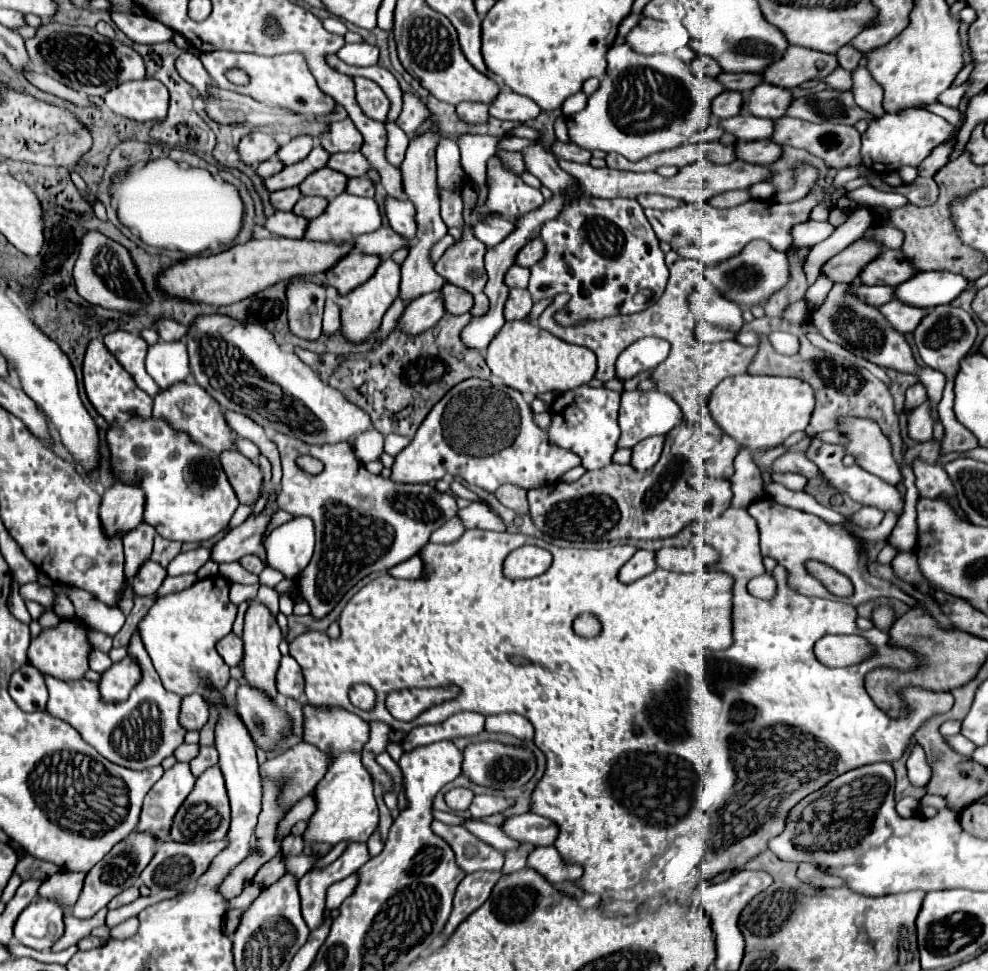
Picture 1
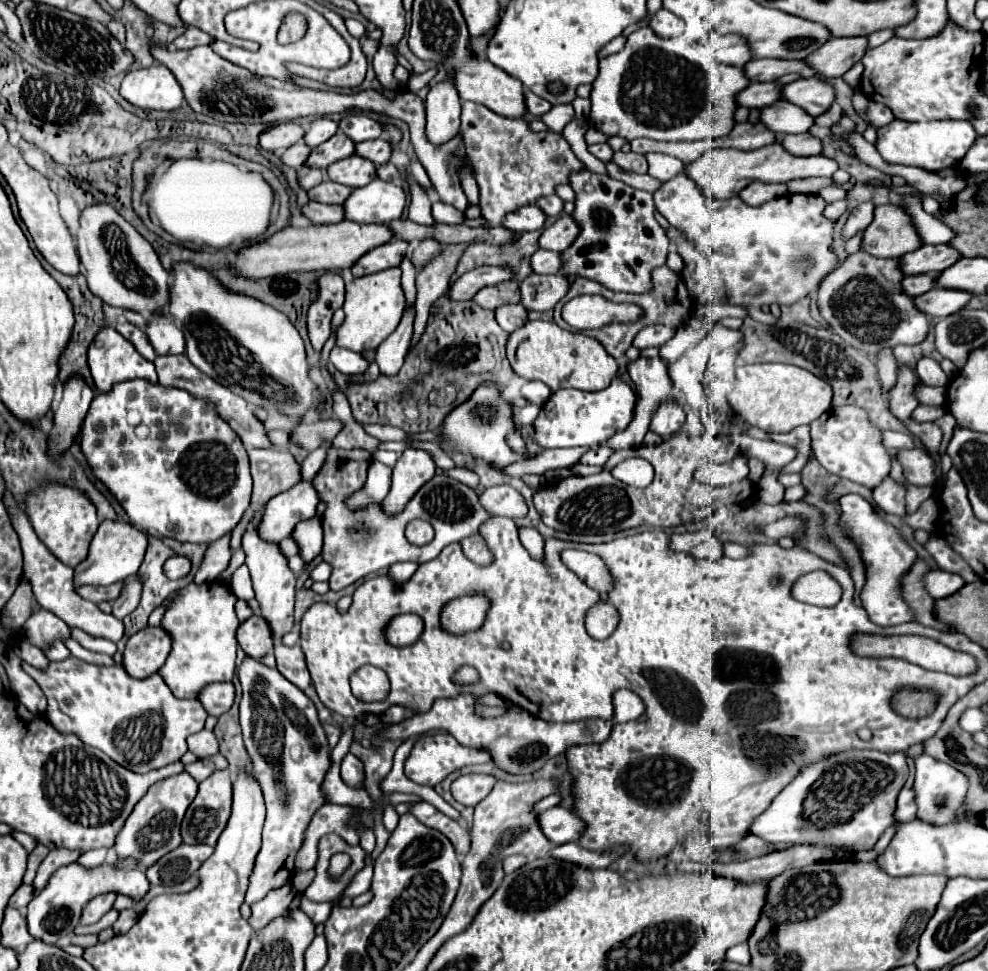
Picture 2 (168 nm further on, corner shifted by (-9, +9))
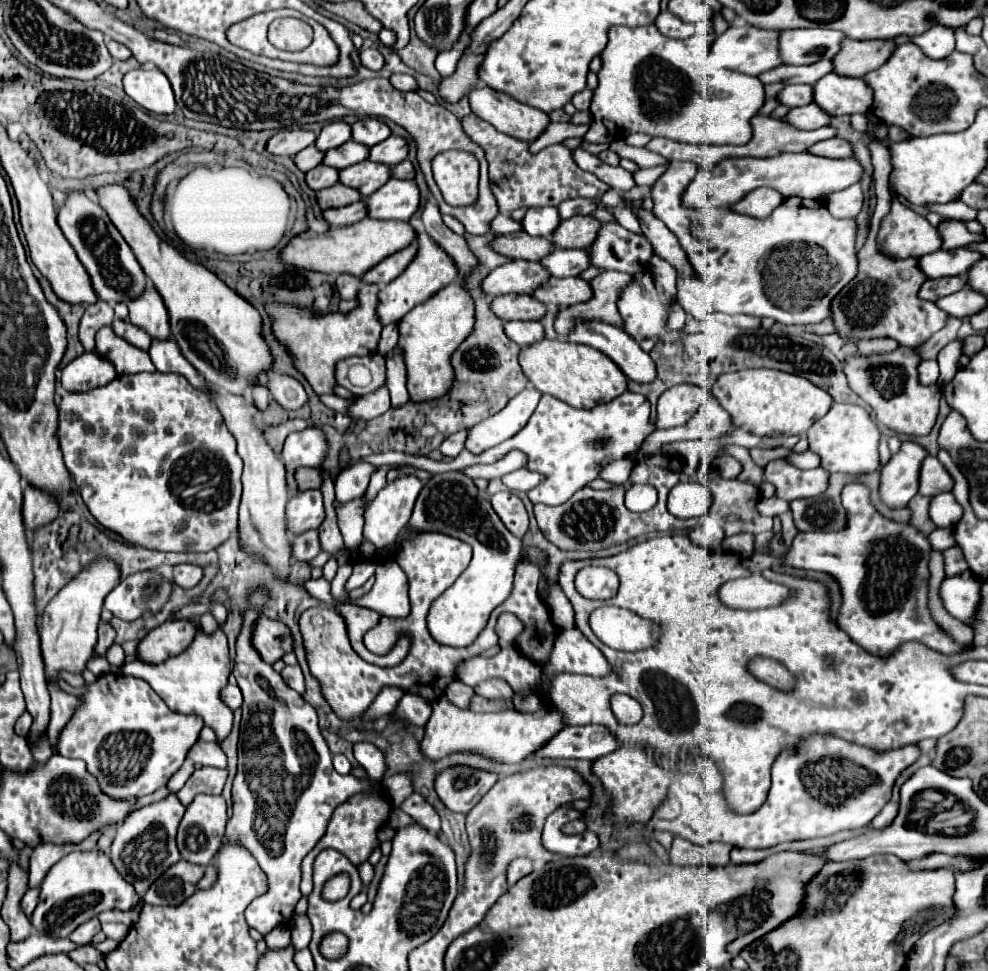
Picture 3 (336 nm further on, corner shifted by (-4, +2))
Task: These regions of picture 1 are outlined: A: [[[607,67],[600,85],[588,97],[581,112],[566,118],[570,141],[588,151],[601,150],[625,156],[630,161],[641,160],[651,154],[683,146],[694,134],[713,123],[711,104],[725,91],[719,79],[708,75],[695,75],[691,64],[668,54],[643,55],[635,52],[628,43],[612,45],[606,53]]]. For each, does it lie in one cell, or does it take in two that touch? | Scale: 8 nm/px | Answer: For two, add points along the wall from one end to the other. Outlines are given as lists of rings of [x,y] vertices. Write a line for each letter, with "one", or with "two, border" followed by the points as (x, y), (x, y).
A: one

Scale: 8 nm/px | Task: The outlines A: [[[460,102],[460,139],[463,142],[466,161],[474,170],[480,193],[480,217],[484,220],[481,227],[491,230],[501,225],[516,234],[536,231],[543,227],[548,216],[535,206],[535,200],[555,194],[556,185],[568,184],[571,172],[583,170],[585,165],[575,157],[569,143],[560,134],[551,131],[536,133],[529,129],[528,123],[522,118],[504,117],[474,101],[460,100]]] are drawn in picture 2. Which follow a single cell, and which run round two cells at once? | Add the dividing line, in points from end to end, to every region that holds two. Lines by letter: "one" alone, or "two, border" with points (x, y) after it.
A: two, border (534, 204), (520, 206), (508, 212), (500, 222), (501, 224)

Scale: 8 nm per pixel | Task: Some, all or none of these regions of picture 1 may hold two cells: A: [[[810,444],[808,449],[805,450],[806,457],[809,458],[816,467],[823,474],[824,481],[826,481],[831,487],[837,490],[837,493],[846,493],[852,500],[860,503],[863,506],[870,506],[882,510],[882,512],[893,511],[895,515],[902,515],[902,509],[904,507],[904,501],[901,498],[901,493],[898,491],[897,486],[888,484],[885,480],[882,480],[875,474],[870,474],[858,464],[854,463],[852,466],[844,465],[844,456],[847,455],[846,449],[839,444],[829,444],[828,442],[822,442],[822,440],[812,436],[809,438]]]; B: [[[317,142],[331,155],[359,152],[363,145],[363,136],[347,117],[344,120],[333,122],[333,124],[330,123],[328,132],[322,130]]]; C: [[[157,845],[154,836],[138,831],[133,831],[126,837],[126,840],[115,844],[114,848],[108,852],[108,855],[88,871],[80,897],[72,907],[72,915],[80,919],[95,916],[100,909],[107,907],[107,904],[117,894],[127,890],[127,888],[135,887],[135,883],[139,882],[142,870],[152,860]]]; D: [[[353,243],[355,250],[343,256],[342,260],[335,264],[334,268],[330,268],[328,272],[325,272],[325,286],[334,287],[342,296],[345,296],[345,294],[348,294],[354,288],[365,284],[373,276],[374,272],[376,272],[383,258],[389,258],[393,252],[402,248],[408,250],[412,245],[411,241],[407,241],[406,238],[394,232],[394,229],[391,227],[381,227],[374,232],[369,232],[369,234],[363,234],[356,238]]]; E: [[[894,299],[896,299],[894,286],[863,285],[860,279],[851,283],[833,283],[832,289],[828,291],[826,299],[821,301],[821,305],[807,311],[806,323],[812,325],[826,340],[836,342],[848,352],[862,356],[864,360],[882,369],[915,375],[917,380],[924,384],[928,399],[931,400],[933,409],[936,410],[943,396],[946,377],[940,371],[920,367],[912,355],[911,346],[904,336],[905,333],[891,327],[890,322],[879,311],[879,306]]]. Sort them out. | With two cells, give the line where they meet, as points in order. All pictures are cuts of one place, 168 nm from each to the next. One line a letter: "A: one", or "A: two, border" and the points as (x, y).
A: one
B: one
C: one
D: two, border (355, 250), (369, 253), (383, 257)
E: two, border (863, 285), (858, 285), (852, 290), (861, 299), (878, 307)

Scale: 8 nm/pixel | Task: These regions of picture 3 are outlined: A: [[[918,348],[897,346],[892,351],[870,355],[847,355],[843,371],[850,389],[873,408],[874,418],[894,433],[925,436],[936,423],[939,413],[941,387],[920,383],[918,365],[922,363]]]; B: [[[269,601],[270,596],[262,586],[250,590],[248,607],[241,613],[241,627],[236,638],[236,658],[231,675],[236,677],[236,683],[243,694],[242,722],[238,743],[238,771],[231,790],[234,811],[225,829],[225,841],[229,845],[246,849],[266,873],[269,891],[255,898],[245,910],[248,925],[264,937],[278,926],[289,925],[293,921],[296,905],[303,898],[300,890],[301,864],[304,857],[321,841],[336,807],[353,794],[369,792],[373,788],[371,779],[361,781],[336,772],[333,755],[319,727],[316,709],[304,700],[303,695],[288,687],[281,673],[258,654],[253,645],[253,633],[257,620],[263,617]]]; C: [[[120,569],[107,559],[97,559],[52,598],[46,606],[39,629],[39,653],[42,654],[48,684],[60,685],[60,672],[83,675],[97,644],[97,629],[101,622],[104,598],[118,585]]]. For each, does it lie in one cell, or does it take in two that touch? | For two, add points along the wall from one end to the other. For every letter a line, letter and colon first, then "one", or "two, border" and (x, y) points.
A: one
B: one
C: one

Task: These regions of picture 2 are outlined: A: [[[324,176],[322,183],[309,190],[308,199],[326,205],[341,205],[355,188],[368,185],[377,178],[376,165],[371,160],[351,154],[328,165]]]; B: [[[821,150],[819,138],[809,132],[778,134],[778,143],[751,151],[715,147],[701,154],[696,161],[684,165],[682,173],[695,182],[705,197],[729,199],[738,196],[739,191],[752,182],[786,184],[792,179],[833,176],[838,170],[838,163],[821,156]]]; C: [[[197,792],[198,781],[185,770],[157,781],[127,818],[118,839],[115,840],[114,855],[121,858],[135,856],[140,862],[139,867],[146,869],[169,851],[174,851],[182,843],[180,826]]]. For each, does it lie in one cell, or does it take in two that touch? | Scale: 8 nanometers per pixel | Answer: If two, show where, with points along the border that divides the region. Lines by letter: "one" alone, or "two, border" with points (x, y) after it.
A: two, border (326, 178), (328, 177), (335, 182), (350, 186), (353, 190)
B: two, border (777, 143), (795, 155), (819, 154)
C: one

